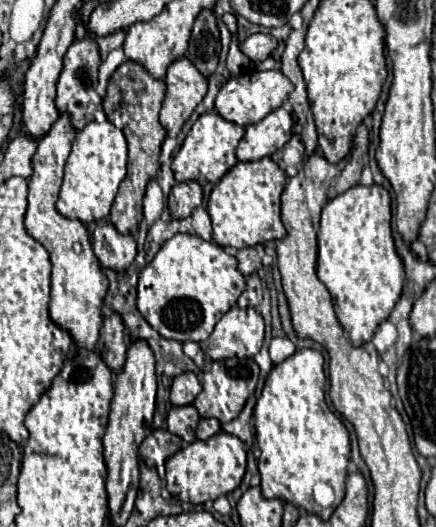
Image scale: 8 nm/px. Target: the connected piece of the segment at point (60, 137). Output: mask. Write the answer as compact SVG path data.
M60 116L52 130L40 138L38 150L32 158L34 174L28 184L28 210L26 210L26 230L38 240L50 254L52 262L52 286L50 286L50 318L66 330L76 346L84 352L94 352L100 340L100 328L104 322L102 306L108 292L108 278L92 252L90 236L80 220L70 220L58 214L56 200L62 186L64 164L70 154L70 144L76 130L70 126L66 116Z

